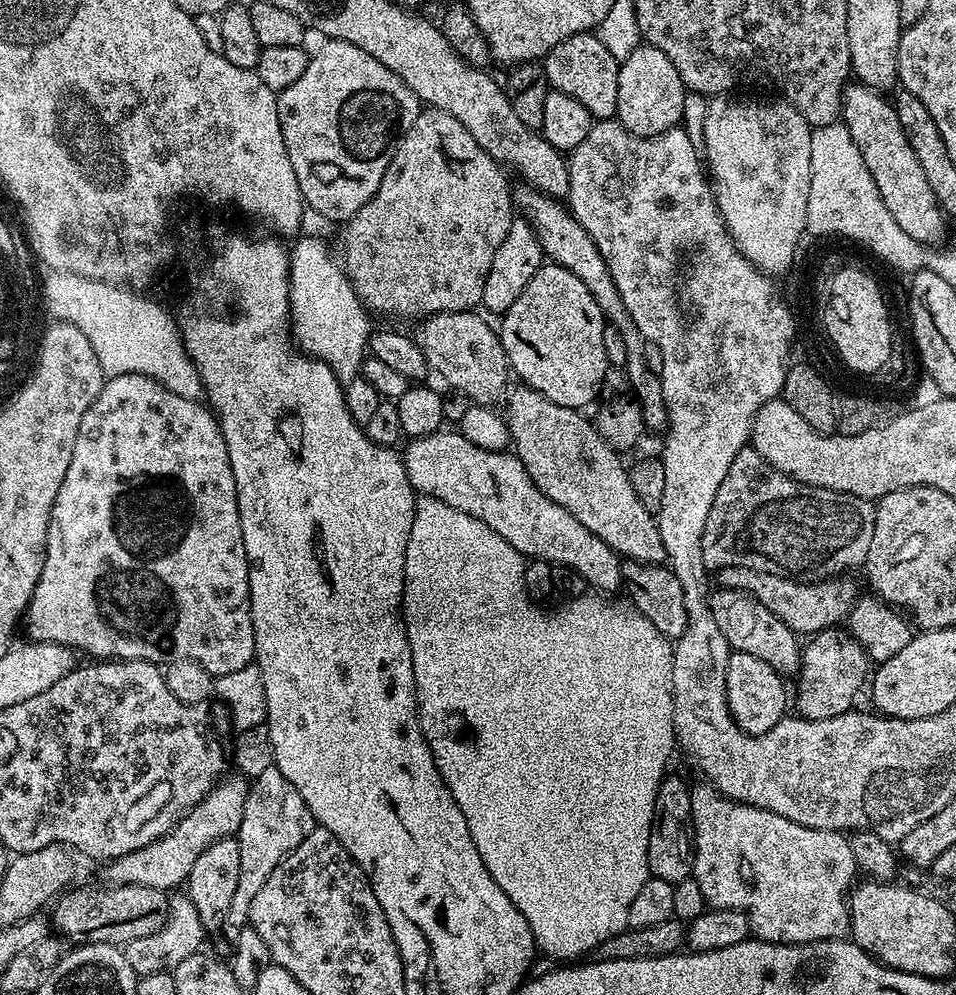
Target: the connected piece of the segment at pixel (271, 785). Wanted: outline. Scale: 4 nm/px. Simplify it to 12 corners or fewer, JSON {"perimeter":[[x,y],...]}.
{"perimeter":[[270,767],[251,781],[227,927],[248,924],[266,878],[316,827]]}

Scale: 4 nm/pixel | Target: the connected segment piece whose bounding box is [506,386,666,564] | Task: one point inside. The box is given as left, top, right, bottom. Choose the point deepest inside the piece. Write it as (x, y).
(563, 452)

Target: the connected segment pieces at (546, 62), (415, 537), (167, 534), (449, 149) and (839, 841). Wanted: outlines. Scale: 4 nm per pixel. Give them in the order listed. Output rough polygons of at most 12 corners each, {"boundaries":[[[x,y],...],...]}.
{"boundaries":[[[592,32],[542,61],[555,91],[596,120],[618,110],[620,61]],[[433,496],[416,710],[545,957],[628,928],[673,645]],[[105,379],[29,641],[253,663],[230,454],[200,400]],[[431,106],[343,225],[369,313],[482,301],[505,169]],[[691,789],[705,905],[767,944],[849,935],[843,832]]]}

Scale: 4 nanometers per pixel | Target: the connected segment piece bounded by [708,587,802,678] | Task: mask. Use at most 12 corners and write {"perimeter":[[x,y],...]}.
{"perimeter":[[717,587],[708,605],[729,649],[799,673],[797,633],[745,592]]}

